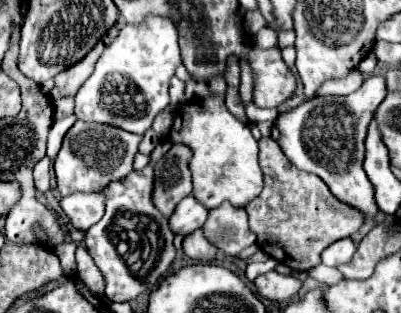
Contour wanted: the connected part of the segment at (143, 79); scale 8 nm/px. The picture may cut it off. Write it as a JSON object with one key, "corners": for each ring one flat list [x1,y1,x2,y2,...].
{"corners":[[148,16,144,26,122,26,118,36,100,54,92,76,76,94,74,116,84,122,98,122,144,134,158,112,170,104,168,86,176,68,182,64,178,32,170,18]]}

